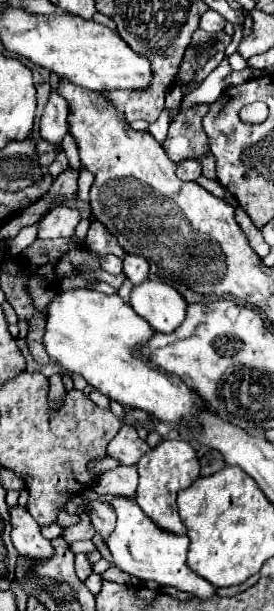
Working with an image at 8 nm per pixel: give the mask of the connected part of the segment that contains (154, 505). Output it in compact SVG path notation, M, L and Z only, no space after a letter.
M167 439L167 441L161 441L157 447L153 447L149 453L145 453L139 459L137 471L139 471L139 485L137 485L135 501L139 503L139 507L165 531L185 535L187 529L177 513L175 497L177 497L177 491L187 489L199 477L197 451L187 441Z

